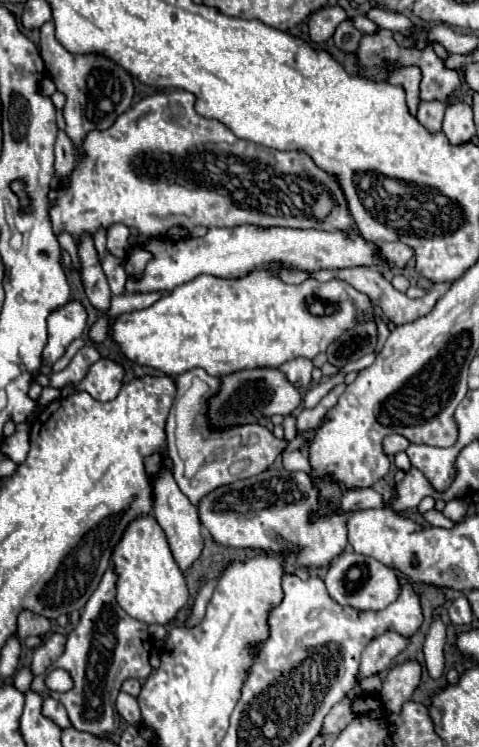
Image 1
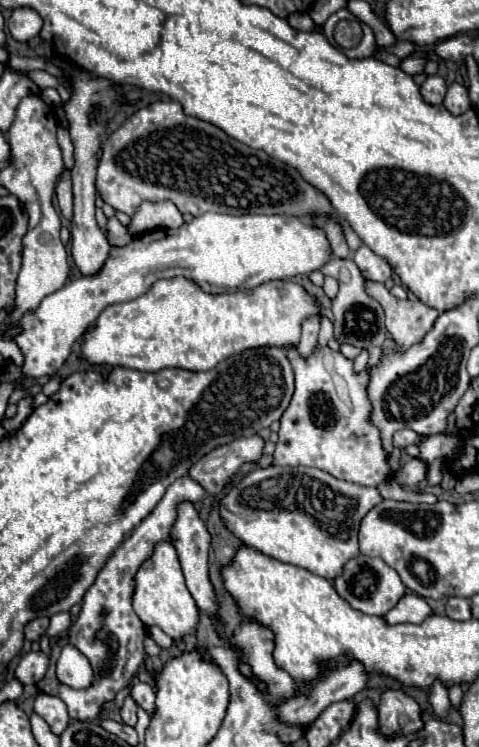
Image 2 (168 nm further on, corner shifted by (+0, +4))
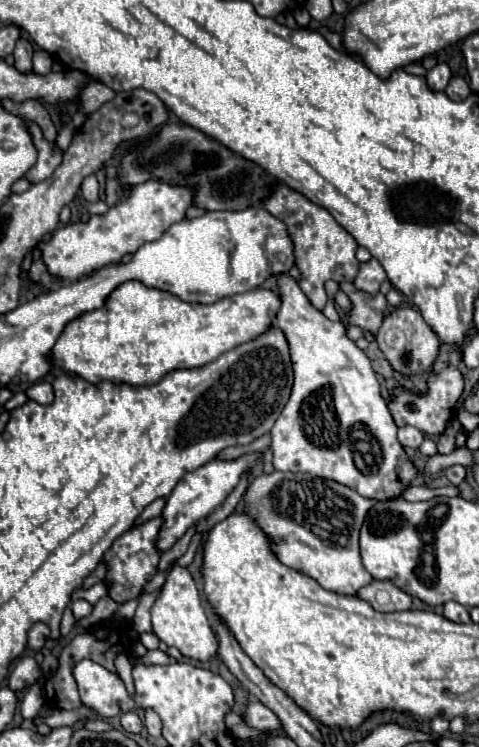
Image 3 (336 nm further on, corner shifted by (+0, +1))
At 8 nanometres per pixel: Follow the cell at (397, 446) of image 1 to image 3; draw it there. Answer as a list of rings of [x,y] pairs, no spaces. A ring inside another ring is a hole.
[[[402,426],[402,428],[398,430],[398,440],[400,440],[400,444],[406,446],[406,448],[418,448],[418,446],[422,444],[424,436],[422,436],[422,432],[420,432],[418,428],[414,428],[414,426]]]

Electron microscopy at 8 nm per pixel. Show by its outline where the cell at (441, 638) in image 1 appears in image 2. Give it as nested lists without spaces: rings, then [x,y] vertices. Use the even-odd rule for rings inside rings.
[[[434,681],[430,687],[430,703],[434,707],[434,713],[438,717],[446,717],[448,709],[450,709],[450,701],[448,701],[448,689],[442,681]]]

